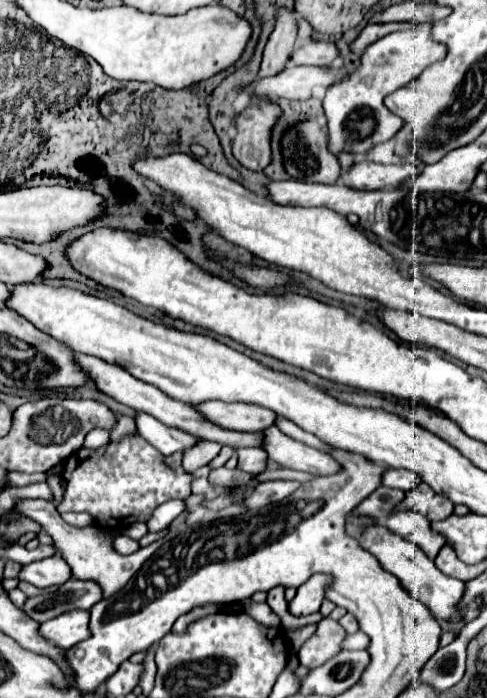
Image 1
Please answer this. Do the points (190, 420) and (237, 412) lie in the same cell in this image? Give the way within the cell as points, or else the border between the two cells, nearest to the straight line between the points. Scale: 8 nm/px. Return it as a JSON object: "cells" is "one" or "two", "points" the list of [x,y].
{"cells":"two","points":[[196,407],[197,412],[200,412],[201,416],[205,417],[205,420],[210,420],[221,428],[243,432],[261,432]]}

